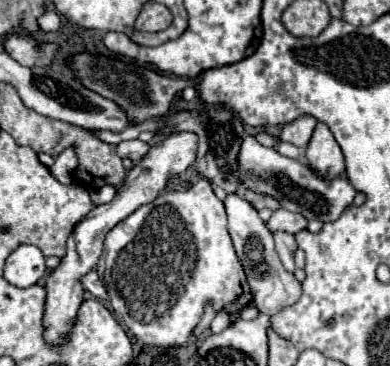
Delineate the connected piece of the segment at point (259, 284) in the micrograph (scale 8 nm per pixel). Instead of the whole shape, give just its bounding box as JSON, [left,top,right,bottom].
[224,194,302,316]

